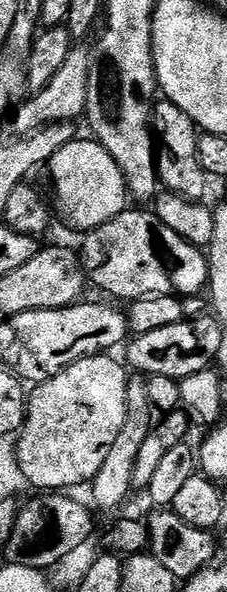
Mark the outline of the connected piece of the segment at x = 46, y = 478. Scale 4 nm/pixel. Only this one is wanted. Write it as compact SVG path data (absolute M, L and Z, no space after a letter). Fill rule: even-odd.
M112 355L83 357L78 363L63 369L49 381L41 381L31 390L24 427L19 432L18 464L29 486L36 491L72 491L75 485L87 486L102 471L114 439L124 430L128 418L128 382L130 373Z

